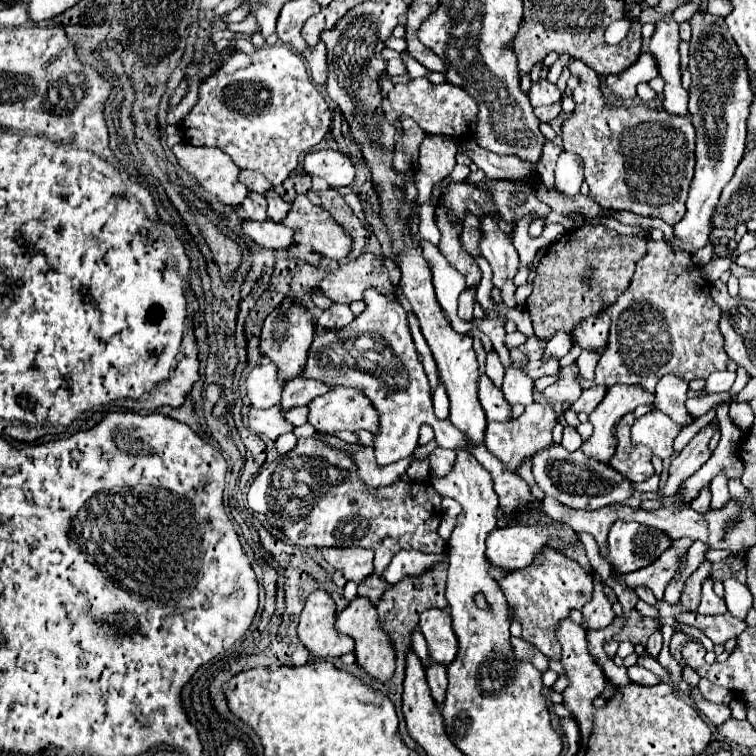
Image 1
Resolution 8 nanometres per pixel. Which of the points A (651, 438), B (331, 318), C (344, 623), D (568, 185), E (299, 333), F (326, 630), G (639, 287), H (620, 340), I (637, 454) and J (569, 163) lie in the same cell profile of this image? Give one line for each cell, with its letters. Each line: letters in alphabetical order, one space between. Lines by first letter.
A
B
C
D J
E
F
G H
I

